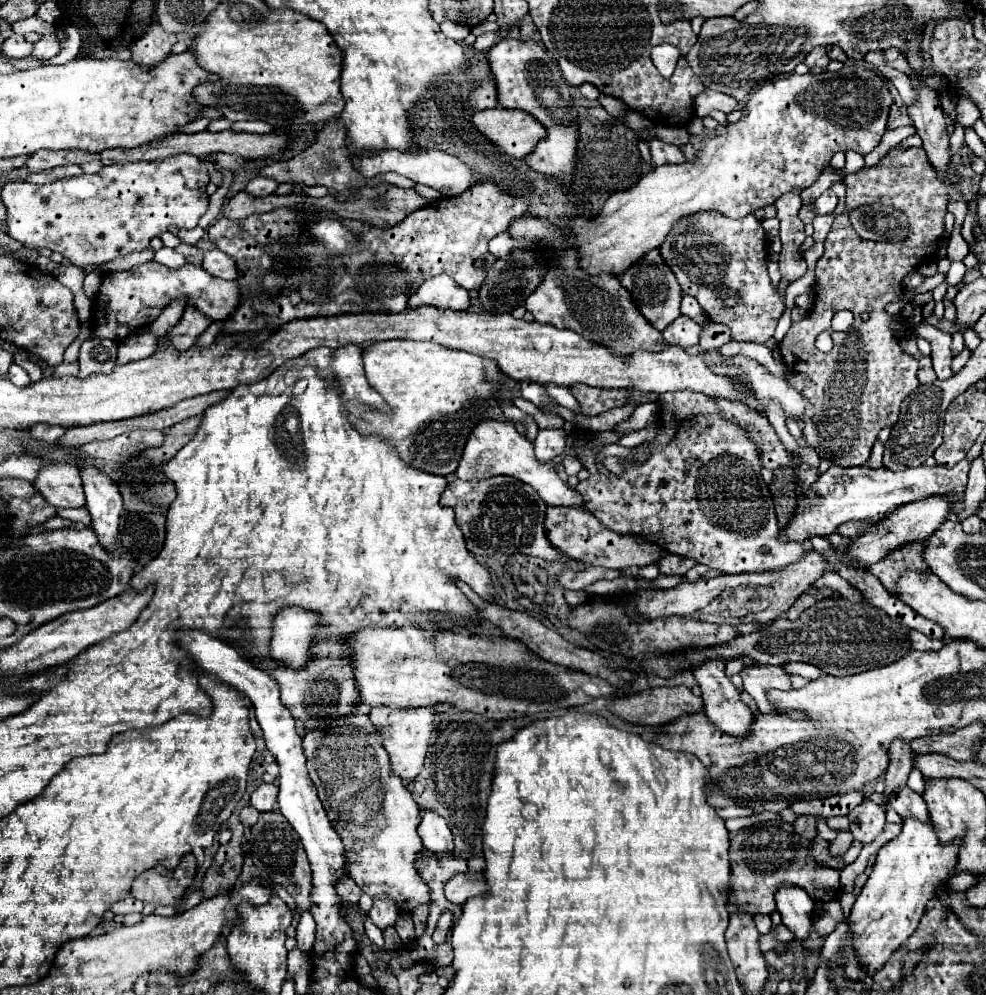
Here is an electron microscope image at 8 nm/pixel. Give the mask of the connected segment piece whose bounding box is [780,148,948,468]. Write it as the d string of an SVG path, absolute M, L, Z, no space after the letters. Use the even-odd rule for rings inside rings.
M908 148L908 150L890 150L886 158L882 158L872 168L862 168L856 174L848 174L844 178L846 184L846 212L838 216L832 224L830 234L824 242L824 256L816 264L816 284L814 284L814 306L806 318L794 322L790 332L780 342L780 354L790 372L802 374L806 378L806 386L802 396L810 400L810 408L806 408L806 416L802 416L802 438L806 446L810 446L820 458L842 466L864 466L870 450L876 442L876 436L882 428L894 426L900 416L900 402L918 388L918 362L902 352L900 334L890 330L890 324L900 320L900 316L892 316L884 310L886 304L896 302L904 292L904 276L916 270L924 262L932 262L938 252L938 240L944 232L944 214L948 202L948 184L940 178L938 172L930 166L924 148ZM862 204L890 204L896 210L904 212L910 220L910 238L904 242L870 242L862 240L848 222L848 212ZM838 310L850 310L854 314L854 324L846 332L834 332L834 348L830 352L818 352L814 346L816 336L822 330L830 328L830 320ZM868 314L868 320L862 318Z

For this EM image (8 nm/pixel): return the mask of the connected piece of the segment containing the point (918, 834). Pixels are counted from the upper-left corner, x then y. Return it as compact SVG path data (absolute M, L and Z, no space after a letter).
M910 818L904 822L902 832L886 848L880 848L872 874L846 920L854 938L854 950L858 952L858 960L864 962L866 972L876 974L882 970L892 952L918 928L926 902L936 896L938 886L950 878L958 862L958 846L958 840L942 844L932 824Z

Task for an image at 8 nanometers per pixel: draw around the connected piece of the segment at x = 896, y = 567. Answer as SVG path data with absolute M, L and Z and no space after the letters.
M912 542L902 546L896 552L890 552L882 562L870 566L870 572L884 584L884 588L888 592L896 592L896 580L906 572L906 570L920 570L920 572L928 572L930 568L926 566L926 562L922 560L922 548L924 542Z

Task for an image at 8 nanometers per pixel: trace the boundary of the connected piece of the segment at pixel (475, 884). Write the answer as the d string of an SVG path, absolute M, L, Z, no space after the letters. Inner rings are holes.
M476 872L456 874L446 884L446 898L452 904L460 904L462 906L468 898L484 896L484 894L488 894L488 884L484 880L484 874L476 874Z

